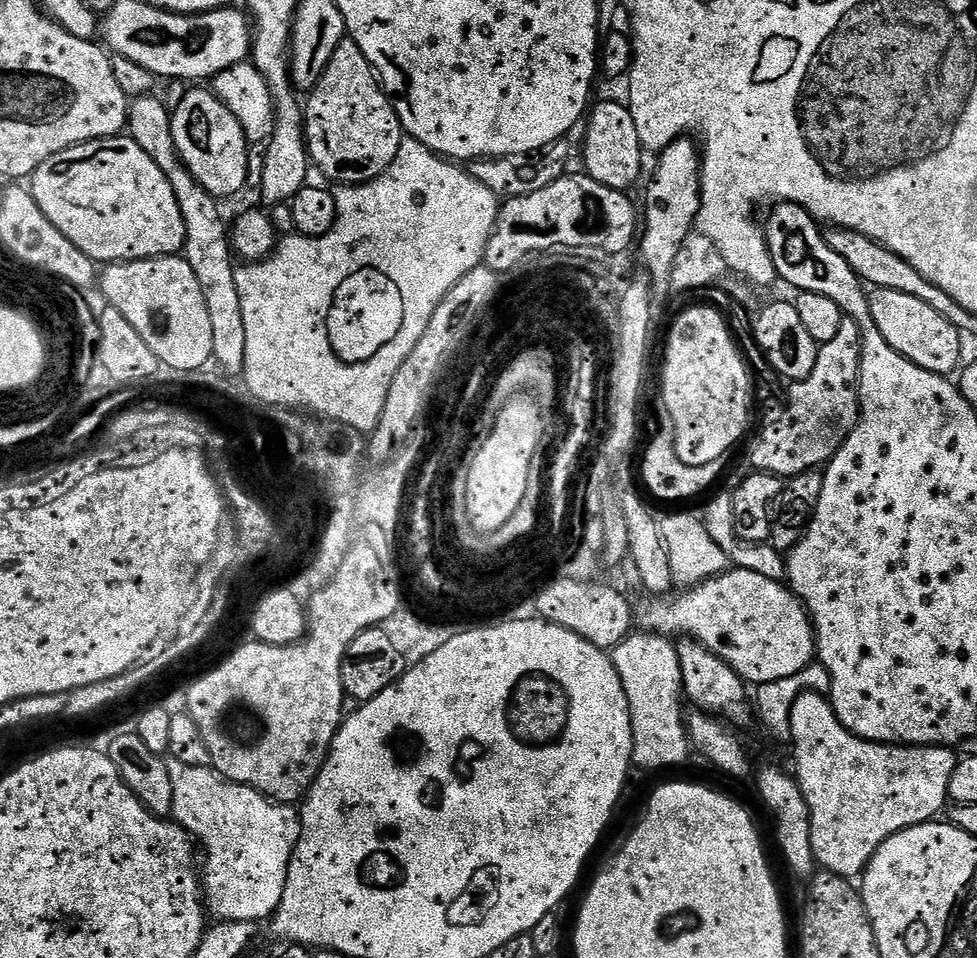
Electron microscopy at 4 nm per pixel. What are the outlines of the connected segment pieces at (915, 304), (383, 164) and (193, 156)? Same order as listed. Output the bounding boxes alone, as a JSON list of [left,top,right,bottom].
[[868,288,961,376],[303,38,405,186],[171,86,250,198]]

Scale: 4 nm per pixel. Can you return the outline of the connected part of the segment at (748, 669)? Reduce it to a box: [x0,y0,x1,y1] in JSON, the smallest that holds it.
[644,567,816,686]

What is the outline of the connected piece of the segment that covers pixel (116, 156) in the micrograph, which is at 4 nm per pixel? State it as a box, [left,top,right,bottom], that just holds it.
[30,134,186,265]

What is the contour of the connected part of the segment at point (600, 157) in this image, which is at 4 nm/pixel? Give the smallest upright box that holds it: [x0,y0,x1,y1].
[582,100,646,189]

